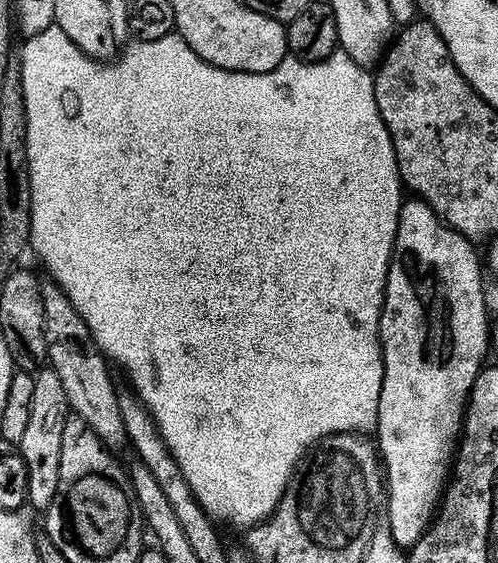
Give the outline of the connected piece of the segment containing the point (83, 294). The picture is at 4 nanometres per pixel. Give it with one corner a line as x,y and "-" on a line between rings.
56,24
45,27
41,35
28,37
22,43
24,45
21,49
23,59
21,87
24,88
25,115
28,123
28,173
29,187
32,191
30,248
33,251
35,248
40,263
47,268
47,273
51,276
48,278
59,286
61,292
69,299
69,303
73,303
77,315
85,319
85,327
89,327
95,346
103,352
108,362
115,364
116,361
127,372
132,385
130,388
157,423
157,431
161,439
167,444
173,459
181,467
181,475
185,475
185,483
189,483
201,507
219,523
228,521
231,525
243,525
242,527
257,525
271,516
299,462
312,446
322,441
324,437
330,437
332,433
357,433
370,430
377,419
377,403
383,382
383,346
379,343
379,312
383,310
387,268
391,265
391,248
395,245
399,208
403,206
405,197
404,194
399,194
399,189
401,190
399,168
395,162
391,136
377,111
372,74
342,51
332,53
323,61
310,63
288,55
283,58
280,65
273,67
273,71
268,73
238,73
205,63
205,59
198,57
189,47
189,43
185,43
182,37
175,33
152,41
132,40
118,54
117,59
110,63
104,63
80,51
77,43
73,43
73,39
69,39
69,35
65,35
65,31
61,31

